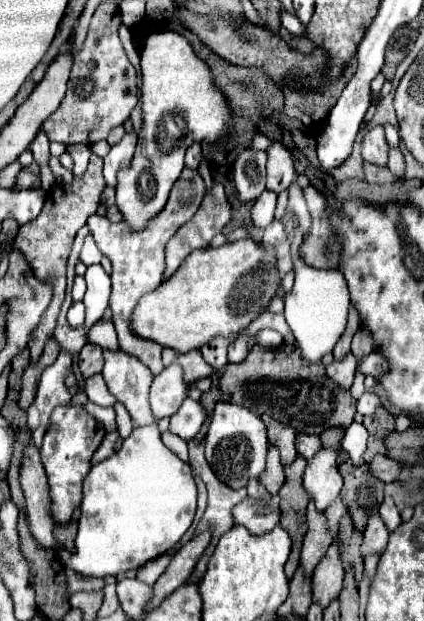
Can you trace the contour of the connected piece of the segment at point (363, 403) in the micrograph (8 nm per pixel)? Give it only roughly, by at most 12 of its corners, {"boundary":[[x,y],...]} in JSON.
{"boundary":[[367,391],[357,401],[361,415],[373,415],[379,397]]}

